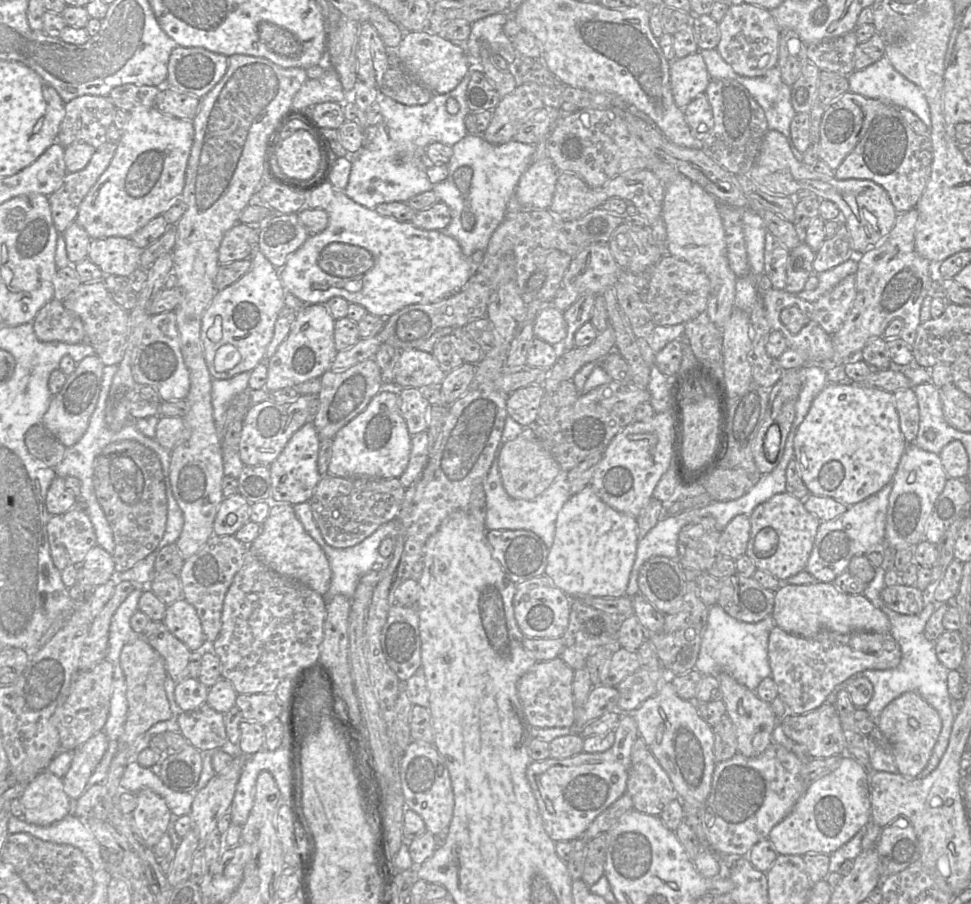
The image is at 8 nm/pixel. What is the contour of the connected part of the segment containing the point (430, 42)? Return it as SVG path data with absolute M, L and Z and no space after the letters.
M429 30L405 32L399 46L392 52L409 77L433 94L452 91L472 68L472 62L462 46Z

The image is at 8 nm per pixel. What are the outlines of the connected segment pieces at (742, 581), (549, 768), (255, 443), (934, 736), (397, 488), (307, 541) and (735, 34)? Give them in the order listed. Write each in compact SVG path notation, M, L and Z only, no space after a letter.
M740 573L719 579L717 604L737 620L756 623L772 615L775 591L759 584L752 576Z
M621 713L614 732L614 743L605 752L581 752L565 759L549 757L529 764L526 776L537 800L544 829L554 842L580 838L594 819L626 792L631 751L639 737L634 716Z
M299 395L291 403L277 403L271 399L251 404L243 418L243 427L238 444L239 456L244 465L270 464L282 452L293 434L311 420L310 402L315 395Z
M905 692L891 701L875 721L888 742L898 772L907 778L917 778L926 767L942 729L938 712L919 694Z
M327 473L321 477L309 503L325 542L331 547L342 549L359 544L381 525L394 520L405 490L399 478L343 478Z
M290 503L271 504L269 515L261 524L260 534L248 549L279 575L298 581L320 595L327 593L332 577L327 556L320 545L306 532Z
M750 3L730 4L718 27L720 40L716 49L737 74L759 77L777 66L781 30L770 10Z

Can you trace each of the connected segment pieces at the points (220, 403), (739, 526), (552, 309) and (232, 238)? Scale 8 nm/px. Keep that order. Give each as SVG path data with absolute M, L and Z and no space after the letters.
M251 371L241 372L228 379L213 379L211 383L211 402L213 418L218 432L223 437L225 415L230 401L239 393L249 390Z
M748 514L735 516L721 532L718 541L719 553L734 560L746 554L750 529L751 524Z
M548 305L543 308L536 316L533 333L536 338L551 345L565 339L567 335L567 323L563 312L554 305Z
M237 223L223 236L218 250L220 265L250 258L258 249L258 241L257 226Z

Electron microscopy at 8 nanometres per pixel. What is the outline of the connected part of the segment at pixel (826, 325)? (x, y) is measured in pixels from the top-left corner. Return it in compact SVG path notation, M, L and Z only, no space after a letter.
M856 274L841 280L815 302L813 319L830 335L842 327L856 297Z

